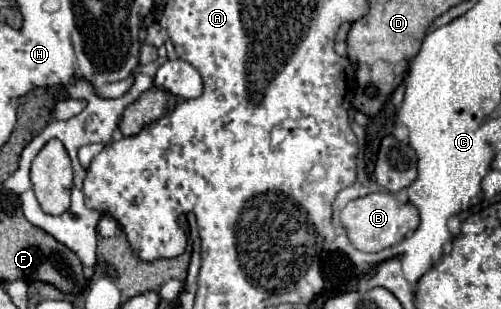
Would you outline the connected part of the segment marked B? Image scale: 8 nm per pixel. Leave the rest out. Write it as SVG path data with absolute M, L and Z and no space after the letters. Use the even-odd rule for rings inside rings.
M403 189L396 194L372 192L362 198L352 200L340 212L342 226L346 228L346 234L348 234L354 248L358 248L362 252L380 252L384 248L390 248L390 246L402 242L402 238L406 238L410 232L414 232L420 226L420 216L418 216L416 206L412 206L410 202L400 204L400 195L403 192L407 191Z

